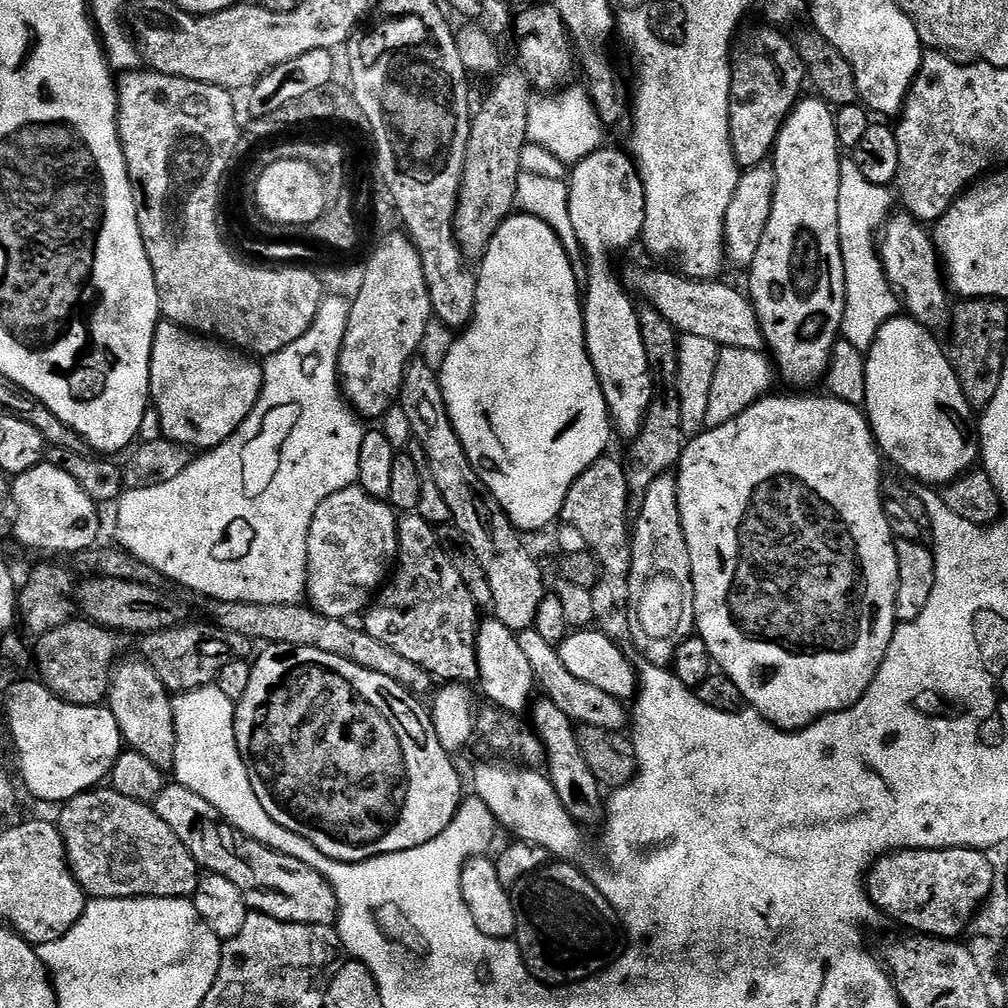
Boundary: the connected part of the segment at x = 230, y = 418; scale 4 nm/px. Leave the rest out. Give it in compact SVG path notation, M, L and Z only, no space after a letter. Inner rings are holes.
M157 324L150 362L150 400L154 405L154 416L156 412L160 419L163 439L172 440L175 444L185 444L193 450L211 450L231 438L260 401L264 370L255 362L257 363L251 355L235 347L225 346L215 339L189 332L176 324Z

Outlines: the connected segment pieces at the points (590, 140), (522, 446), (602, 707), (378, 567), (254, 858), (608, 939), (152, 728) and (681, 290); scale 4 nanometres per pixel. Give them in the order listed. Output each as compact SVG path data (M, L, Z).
M565 87L555 94L540 94L528 105L528 138L534 145L545 148L556 160L575 166L579 160L597 152L605 143L606 125L592 104L592 97L583 87Z
M513 214L502 222L502 226L498 226L490 246L484 251L478 264L476 309L472 315L472 321L457 336L460 337L449 346L444 361L438 364L438 375L446 410L466 450L466 458L470 458L470 466L478 474L478 478L482 478L482 482L488 487L492 497L502 506L513 528L527 534L527 532L536 532L547 524L555 525L561 519L570 486L595 460L601 459L607 453L604 451L608 448L608 439L614 436L614 425L608 414L606 398L602 394L598 374L588 357L588 344L584 340L581 285L570 266L570 258L566 258L566 250L562 242L558 242L554 230L550 230L546 222L527 214Z
M535 630L521 632L519 638L522 651L526 653L526 658L530 662L530 670L536 675L537 685L542 692L544 688L543 695L552 700L554 706L562 710L562 714L572 717L573 721L580 726L604 727L606 730L621 733L629 727L630 712L622 701L606 694L603 690L598 690L598 687L592 686L589 682L574 678L560 661L557 645L542 642L542 638Z
M359 486L338 490L338 494L330 494L330 498L326 498L322 506L318 506L308 535L306 596L311 607L326 618L348 620L359 617L369 607L374 593L381 587L397 555L398 516L395 511L389 510L384 520L379 520L376 516L383 514L384 507L385 501L374 499Z
M165 783L154 807L158 818L162 818L162 822L174 830L174 834L178 834L182 846L190 850L201 869L222 878L230 878L230 882L242 890L242 898L251 911L291 924L335 925L340 911L336 891L325 876L306 866L306 862L267 848L257 840L248 839L225 822L218 809L210 806L206 798L198 798L198 794L181 784Z
M549 862L511 889L516 915L515 942L536 979L549 986L555 985L559 976L564 982L596 976L616 963L622 952L619 916L591 879L574 865Z
M121 659L113 667L108 685L106 707L117 719L123 743L131 751L142 754L142 758L150 758L150 762L154 762L154 766L168 770L174 765L178 727L176 715L172 709L174 700L168 687L162 682L162 678L158 678L158 674L147 659L139 659Z
M632 268L628 272L628 280L626 276L626 284L637 297L641 296L639 299L643 303L654 306L654 310L658 310L658 314L662 314L662 318L666 318L670 322L670 326L676 328L677 333L706 338L709 342L714 342L717 349L738 347L745 350L761 351L765 347L762 326L758 322L756 308L743 291L740 293L738 289L731 288L728 284L720 284L719 279L691 280L689 276L673 272L663 272L660 268Z

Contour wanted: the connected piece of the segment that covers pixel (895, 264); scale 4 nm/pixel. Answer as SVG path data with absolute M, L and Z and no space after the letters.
M893 215L884 224L882 235L878 240L878 253L884 266L884 273L890 286L896 291L903 311L929 330L937 330L949 323L950 303L949 289L942 275L940 257L936 255L936 242L921 221L912 216Z

